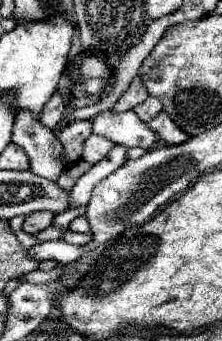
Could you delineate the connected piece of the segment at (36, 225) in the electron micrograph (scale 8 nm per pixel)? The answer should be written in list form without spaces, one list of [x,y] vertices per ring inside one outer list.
[[[35,211],[31,215],[25,217],[23,221],[23,231],[29,233],[29,235],[35,235],[37,231],[43,231],[51,225],[51,219],[55,217],[53,211]]]

